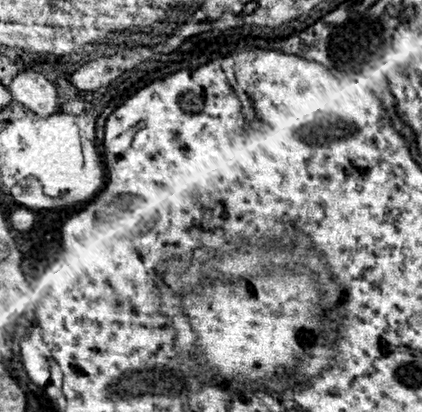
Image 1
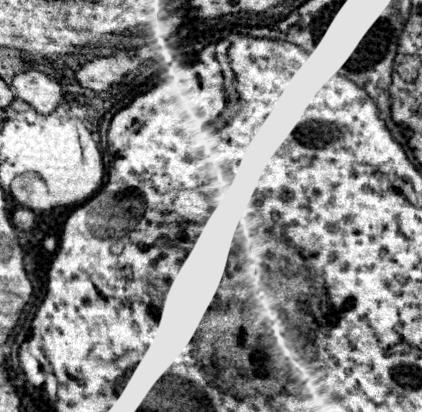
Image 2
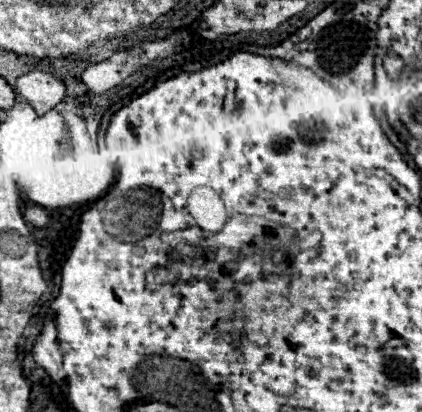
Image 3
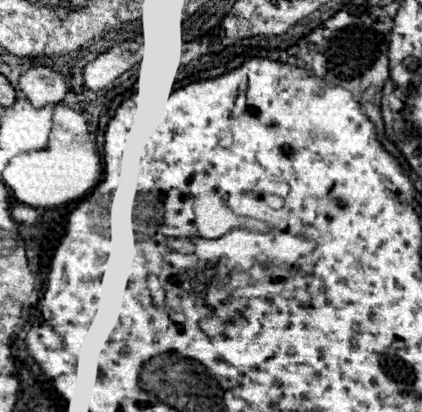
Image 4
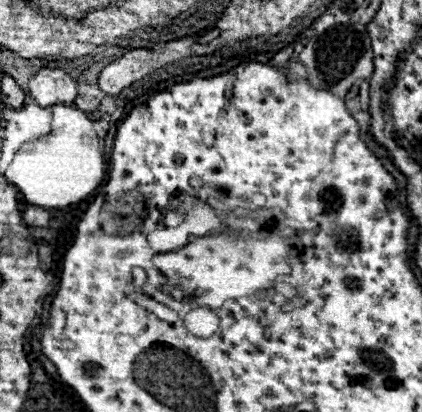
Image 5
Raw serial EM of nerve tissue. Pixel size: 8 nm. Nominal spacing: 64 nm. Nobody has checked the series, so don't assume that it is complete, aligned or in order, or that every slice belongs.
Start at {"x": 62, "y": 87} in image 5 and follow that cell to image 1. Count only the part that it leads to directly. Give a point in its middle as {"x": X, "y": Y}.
{"x": 31, "y": 88}

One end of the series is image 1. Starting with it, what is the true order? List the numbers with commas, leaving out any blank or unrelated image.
1, 2, 3, 4, 5

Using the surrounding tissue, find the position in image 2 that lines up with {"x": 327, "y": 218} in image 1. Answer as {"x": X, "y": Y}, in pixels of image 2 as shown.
{"x": 328, "y": 220}

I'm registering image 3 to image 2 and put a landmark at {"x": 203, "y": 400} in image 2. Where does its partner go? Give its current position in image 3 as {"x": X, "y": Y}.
{"x": 196, "y": 385}

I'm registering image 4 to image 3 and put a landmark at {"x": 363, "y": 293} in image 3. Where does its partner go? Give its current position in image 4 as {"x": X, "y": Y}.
{"x": 367, "y": 296}

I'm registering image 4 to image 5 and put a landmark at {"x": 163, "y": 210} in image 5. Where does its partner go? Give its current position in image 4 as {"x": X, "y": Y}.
{"x": 173, "y": 213}

